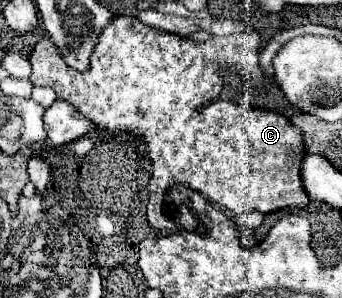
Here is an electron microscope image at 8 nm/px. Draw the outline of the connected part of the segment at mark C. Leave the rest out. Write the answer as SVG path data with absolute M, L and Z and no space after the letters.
M113 16L95 42L91 68L87 72L79 72L67 66L61 50L45 38L37 42L29 54L33 68L29 80L33 86L53 88L57 98L73 104L97 128L107 132L131 132L133 136L139 136L143 144L147 144L151 158L151 178L147 184L147 220L155 230L171 230L175 228L175 220L167 214L167 198L169 194L177 196L179 190L183 190L179 186L203 194L211 204L227 208L233 214L245 214L253 210L269 214L281 208L305 208L309 204L309 196L301 180L301 162L305 158L303 130L275 110L243 108L219 98L226 85L223 74L231 68L241 72L241 80L249 80L253 86L263 84L263 72L259 68L260 44L259 34L251 31L239 32L237 40L235 36L223 36L211 38L207 42L195 42L181 34L165 30L161 32L157 28L145 26L137 18Z

